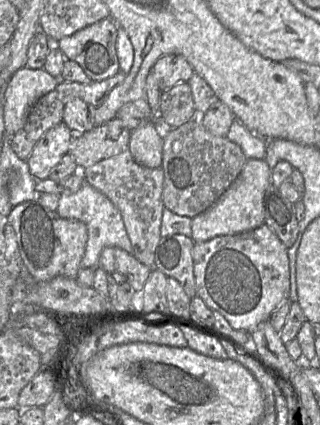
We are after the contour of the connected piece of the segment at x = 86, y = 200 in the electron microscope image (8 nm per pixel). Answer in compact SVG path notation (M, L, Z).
M87 181L77 192L61 195L56 212L61 218L78 220L87 226L88 240L80 269L97 267L100 254L106 247L118 247L133 254L133 247L119 209L107 196L92 187Z

